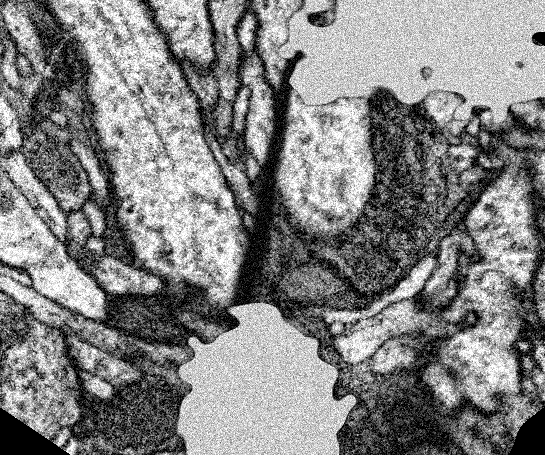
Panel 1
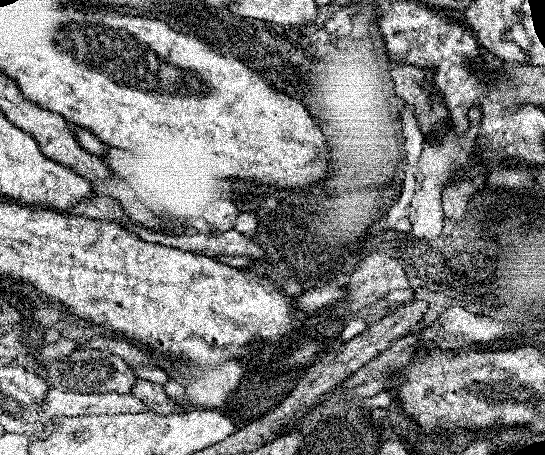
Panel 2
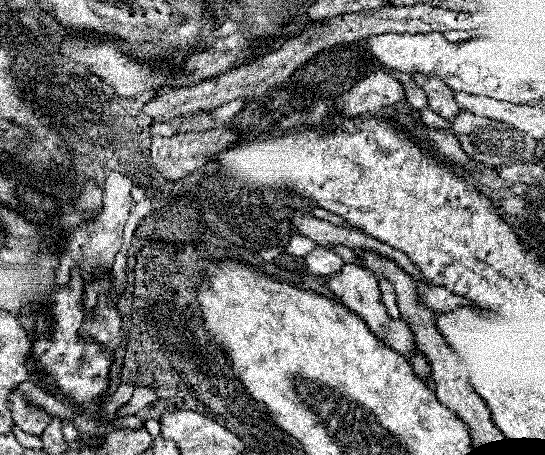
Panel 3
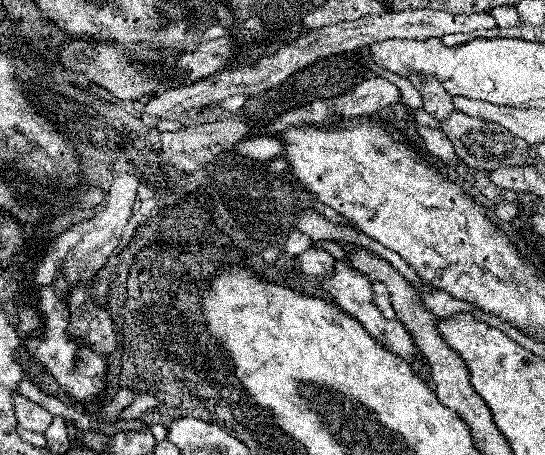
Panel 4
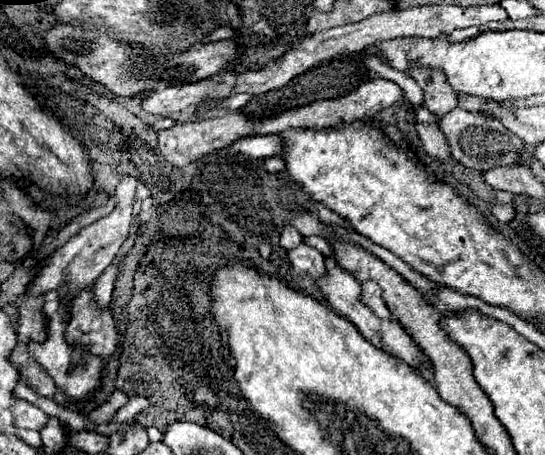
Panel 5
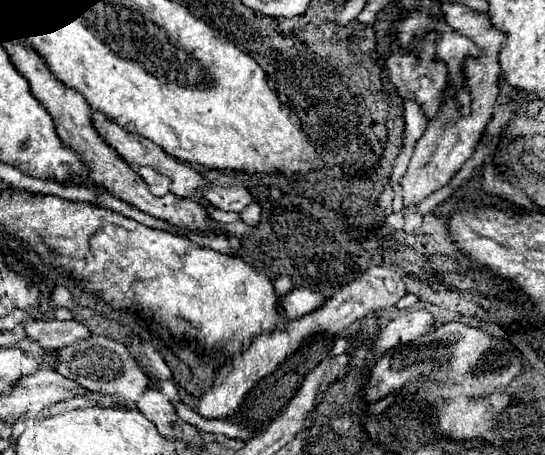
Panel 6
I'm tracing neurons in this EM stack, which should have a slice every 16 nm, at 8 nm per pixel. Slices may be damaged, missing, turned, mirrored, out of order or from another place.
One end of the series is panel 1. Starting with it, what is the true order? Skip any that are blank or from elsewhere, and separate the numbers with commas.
1, 2, 3, 4, 5, 6

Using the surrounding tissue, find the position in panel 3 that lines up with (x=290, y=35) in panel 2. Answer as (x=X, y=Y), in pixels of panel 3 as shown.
(x=192, y=399)

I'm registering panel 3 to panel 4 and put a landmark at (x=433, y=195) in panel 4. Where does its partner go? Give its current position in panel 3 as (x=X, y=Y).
(x=439, y=194)

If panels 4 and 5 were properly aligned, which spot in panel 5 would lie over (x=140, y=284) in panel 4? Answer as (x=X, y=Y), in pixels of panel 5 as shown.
(x=147, y=278)

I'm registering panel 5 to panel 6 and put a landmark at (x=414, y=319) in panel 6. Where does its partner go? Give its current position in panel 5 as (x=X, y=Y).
(x=157, y=107)

